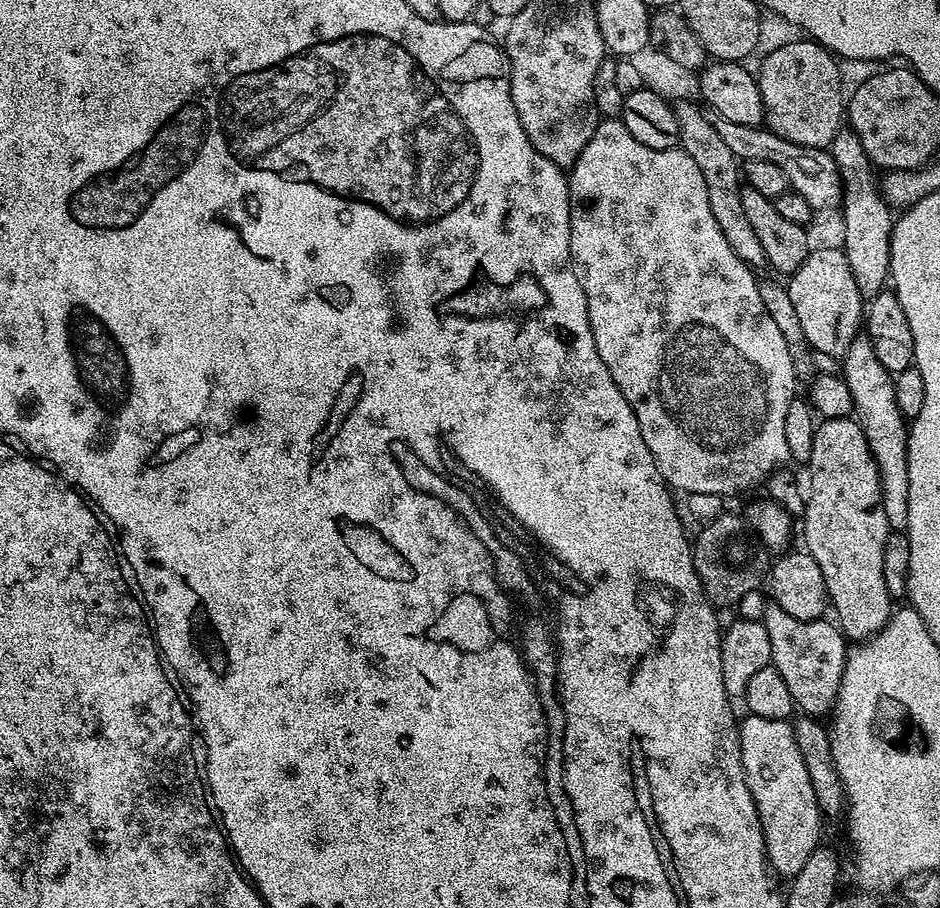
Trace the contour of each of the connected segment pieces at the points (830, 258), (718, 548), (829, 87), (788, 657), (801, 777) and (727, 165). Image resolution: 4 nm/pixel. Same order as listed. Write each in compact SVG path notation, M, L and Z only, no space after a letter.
M843 247L832 250L809 251L802 266L787 277L786 287L790 294L790 302L794 302L794 311L798 314L798 322L802 325L802 334L806 334L806 342L813 353L821 356L839 356L841 358L850 350L850 342L861 335L866 315L866 300L858 290L858 282L850 270L850 262L846 262Z
M725 512L708 525L703 525L700 530L702 532L698 538L695 537L693 543L695 572L699 576L704 593L718 608L737 605L742 595L759 587L770 564L767 551L755 542L745 521L742 518L741 520L730 512Z
M793 38L759 63L758 83L768 131L798 146L831 149L846 120L846 92L840 89L842 68L837 57L811 38Z
M771 602L766 606L763 618L766 634L770 634L771 663L778 670L778 674L786 678L793 705L803 715L817 718L827 717L833 711L842 682L844 663L850 651L844 633L829 620L794 618Z
M751 714L745 717L738 724L742 770L764 831L768 867L777 877L791 878L822 844L818 798L810 782L810 770L806 770L806 762L802 762L802 750L794 738L792 724L788 720L758 718Z
M681 101L675 107L680 130L679 147L683 148L686 154L690 154L690 158L694 158L694 163L698 165L698 170L702 170L702 179L706 181L706 194L710 194L710 210L726 237L726 242L730 242L730 250L734 250L734 254L738 254L738 258L742 258L742 262L749 268L760 270L760 267L765 267L766 261L762 242L758 242L758 234L754 234L742 207L741 165L730 146L722 142L715 123L708 120L694 105L696 104L691 101Z

